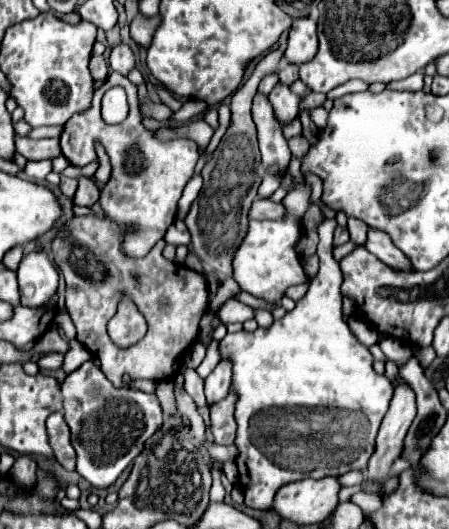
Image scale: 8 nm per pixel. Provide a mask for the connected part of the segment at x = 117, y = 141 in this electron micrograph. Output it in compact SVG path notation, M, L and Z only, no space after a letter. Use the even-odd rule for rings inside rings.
M112 72L106 82L96 88L92 108L88 112L72 116L60 136L60 148L62 154L68 158L72 166L86 166L94 160L96 156L96 142L100 142L110 158L112 172L108 184L100 190L100 208L110 222L116 222L120 228L124 228L122 236L122 254L126 256L136 256L142 258L150 252L150 248L162 240L166 234L168 226L176 218L178 210L178 200L182 196L184 186L194 174L194 166L198 162L198 146L192 140L186 138L176 138L176 140L160 140L156 138L154 130L148 130L142 120L146 116L140 110L140 98L138 98L138 88L124 78L118 72ZM112 86L122 86L128 94L128 118L120 124L106 124L100 116L100 102L106 90Z

